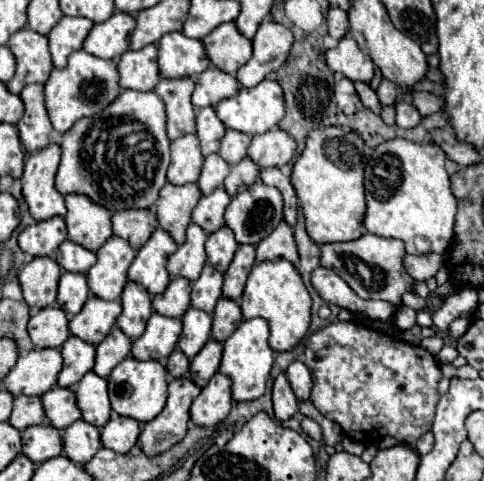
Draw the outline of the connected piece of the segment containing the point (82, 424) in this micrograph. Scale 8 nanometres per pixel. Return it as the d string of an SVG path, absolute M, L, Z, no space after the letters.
M84 419L74 421L62 435L64 441L64 455L70 457L74 463L88 463L94 453L98 451L100 431L94 425L88 425Z

